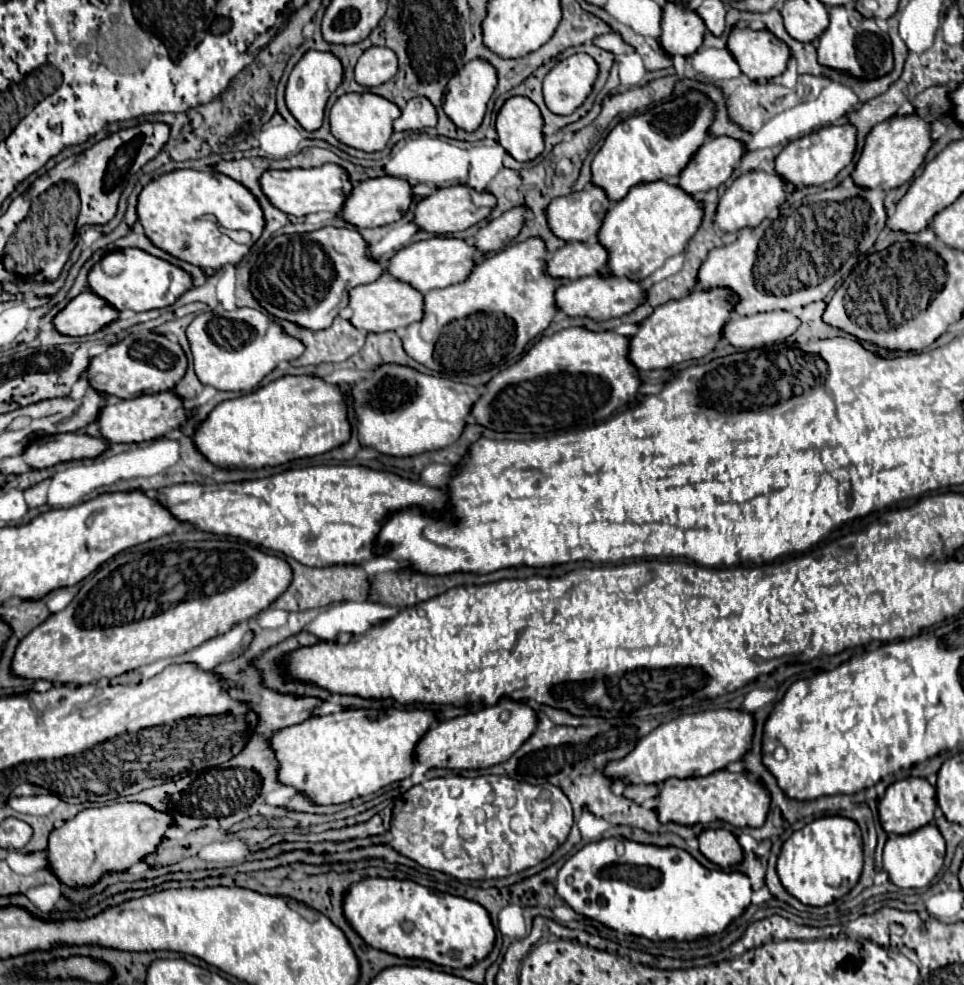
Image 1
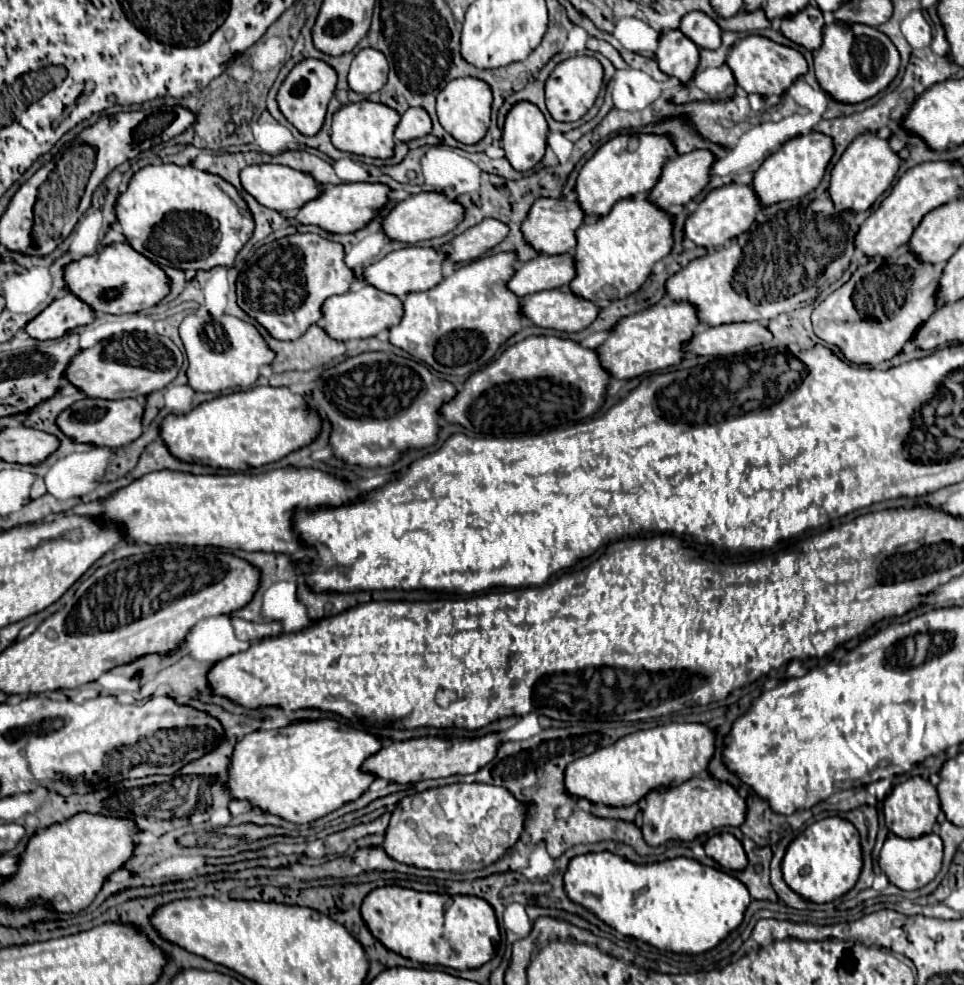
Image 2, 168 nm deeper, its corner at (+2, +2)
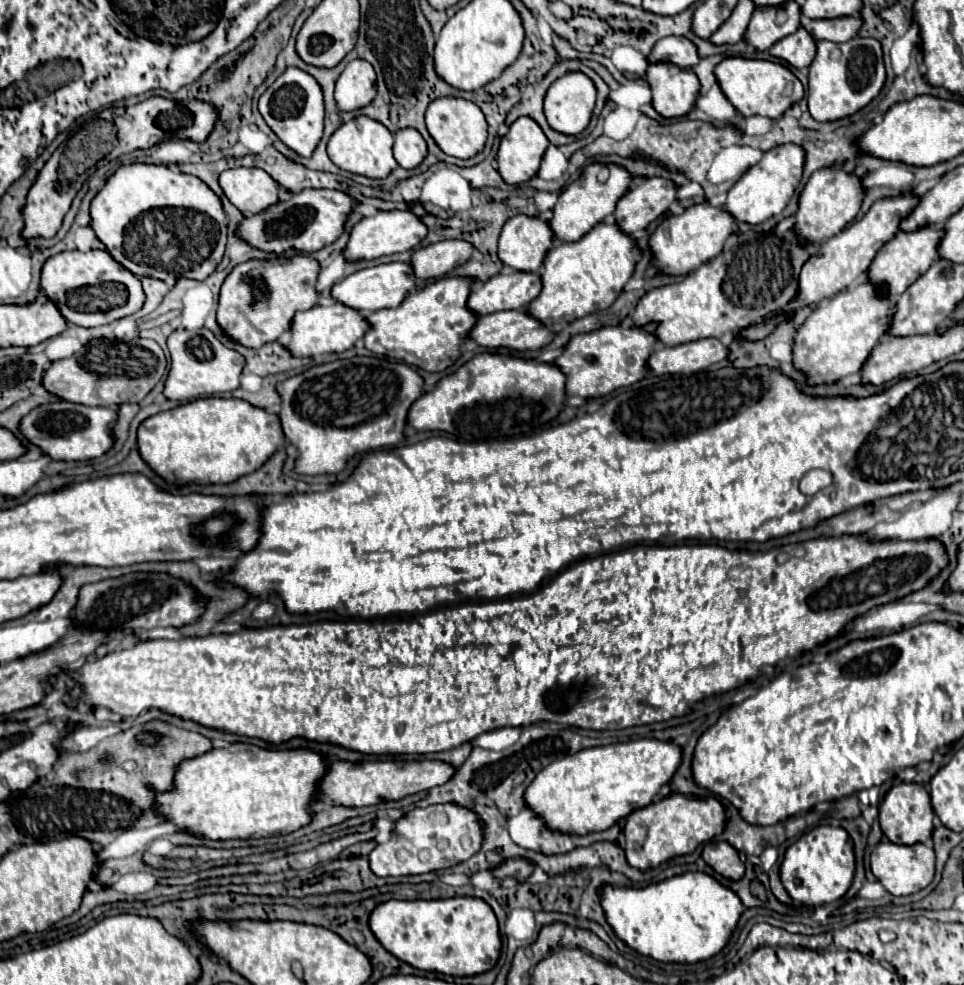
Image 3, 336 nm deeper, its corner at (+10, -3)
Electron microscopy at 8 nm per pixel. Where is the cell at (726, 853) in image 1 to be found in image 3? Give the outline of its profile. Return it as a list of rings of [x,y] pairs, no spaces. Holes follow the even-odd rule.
[[[713,841],[703,847],[701,857],[707,865],[711,865],[717,873],[721,873],[727,879],[741,879],[745,873],[745,865],[739,859],[739,853],[725,841]]]

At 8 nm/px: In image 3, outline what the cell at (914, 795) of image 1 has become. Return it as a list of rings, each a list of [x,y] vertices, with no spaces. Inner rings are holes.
[[[901,783],[893,787],[879,805],[879,823],[885,837],[899,845],[925,843],[933,831],[933,807],[929,793],[917,783]]]

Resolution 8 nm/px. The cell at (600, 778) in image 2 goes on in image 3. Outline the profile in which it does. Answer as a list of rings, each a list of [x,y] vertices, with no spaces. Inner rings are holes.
[[[637,739],[607,747],[591,747],[575,755],[563,757],[559,761],[553,761],[543,771],[539,771],[535,781],[525,791],[525,801],[551,829],[579,835],[585,835],[589,831],[603,831],[619,819],[627,817],[631,811],[649,805],[653,797],[659,795],[661,787],[673,779],[677,765],[681,765],[681,747],[673,741]]]

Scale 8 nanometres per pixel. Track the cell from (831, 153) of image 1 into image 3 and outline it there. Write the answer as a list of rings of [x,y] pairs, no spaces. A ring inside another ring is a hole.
[[[787,143],[787,145],[769,149],[763,155],[763,159],[757,165],[753,165],[753,169],[749,169],[729,189],[723,209],[729,211],[737,221],[745,221],[745,223],[753,223],[753,225],[761,223],[773,215],[779,215],[785,209],[785,205],[789,205],[795,189],[799,187],[803,167],[805,167],[805,149],[801,149],[801,145]]]

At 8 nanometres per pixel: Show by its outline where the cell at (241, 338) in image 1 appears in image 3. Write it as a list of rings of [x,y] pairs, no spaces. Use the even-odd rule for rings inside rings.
[[[207,327],[201,329],[175,329],[167,339],[171,351],[171,371],[165,383],[165,397],[175,401],[189,401],[197,397],[211,397],[215,393],[235,391],[241,383],[241,373],[245,367],[245,357],[235,349],[223,345],[215,333]]]

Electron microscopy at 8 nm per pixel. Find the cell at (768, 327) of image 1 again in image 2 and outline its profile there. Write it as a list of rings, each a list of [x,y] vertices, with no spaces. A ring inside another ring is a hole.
[[[759,322],[723,324],[715,328],[701,324],[693,330],[693,338],[683,344],[683,352],[695,356],[733,356],[765,344],[771,338],[765,324]]]

